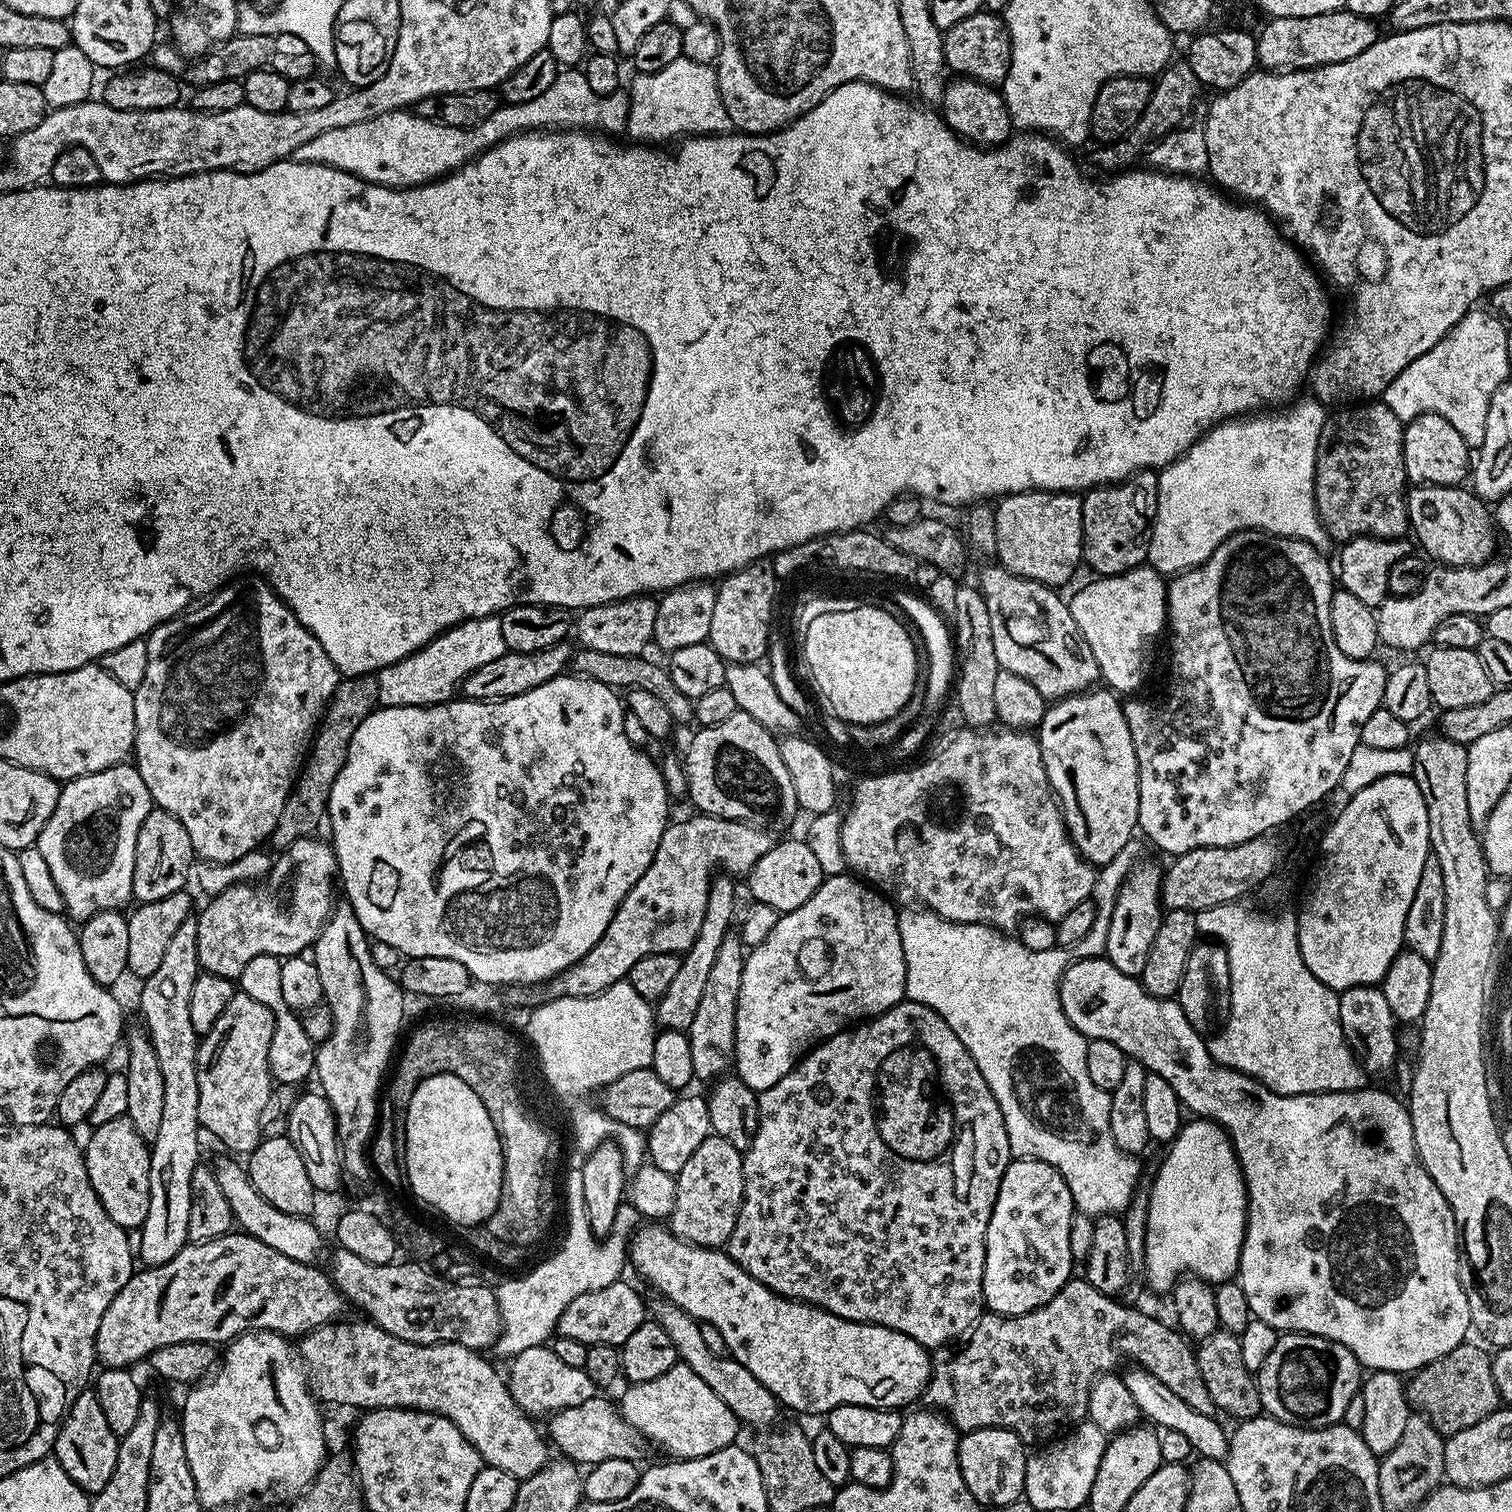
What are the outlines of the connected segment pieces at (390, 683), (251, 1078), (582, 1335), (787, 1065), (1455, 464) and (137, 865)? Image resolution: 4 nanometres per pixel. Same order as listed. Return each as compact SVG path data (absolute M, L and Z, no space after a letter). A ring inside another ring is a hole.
M499 615L455 624L453 628L447 628L441 636L435 636L429 644L422 646L414 654L375 673L378 701L385 708L426 708L430 704L443 704L457 695L464 679L474 674L478 666L486 666L486 662L502 658L502 654L507 651Z
M240 990L230 998L218 1022L199 1037L196 1069L200 1126L207 1135L209 1132L217 1136L232 1151L229 1153L250 1154L260 1145L260 1115L266 1102L270 1102L274 1087L267 1058L274 1026L275 1015L271 1010Z
M627 1279L616 1280L602 1290L591 1290L573 1299L566 1310L562 1310L562 1318L558 1318L555 1335L574 1339L575 1342L592 1344L622 1345L638 1326L646 1322L646 1304L644 1300L626 1282ZM645 1312L645 1316L644 1316Z
M855 875L829 876L800 908L781 915L766 942L745 955L736 1011L734 1072L746 1086L758 1094L765 1092L796 1067L800 1048L811 1049L817 1042L845 1031L853 1022L881 1016L905 999L902 934L898 934L898 912L891 903L883 891Z
M1427 412L1404 424L1403 464L1411 483L1455 487L1461 485L1469 475L1472 450L1458 430L1446 422L1446 418Z
M153 807L152 811L146 814L146 818L138 830L134 850L132 900L142 904L158 902L158 898L166 898L166 894L181 891L188 880L192 860L194 861L194 853L190 834L186 834L186 826L182 826L182 822L178 822L178 818L174 818L174 814Z

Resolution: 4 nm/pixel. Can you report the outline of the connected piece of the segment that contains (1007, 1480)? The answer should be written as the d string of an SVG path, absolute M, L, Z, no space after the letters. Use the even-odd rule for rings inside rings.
M979 1428L960 1436L958 1466L962 1470L962 1478L966 1478L970 1494L974 1494L981 1506L989 1509L1006 1506L1024 1496L1028 1457L1024 1441L1005 1428Z

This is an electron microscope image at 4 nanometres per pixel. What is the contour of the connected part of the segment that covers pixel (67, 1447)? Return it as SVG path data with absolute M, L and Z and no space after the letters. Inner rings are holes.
M85 1390L78 1394L78 1398L74 1398L56 1433L54 1458L82 1491L95 1494L104 1489L114 1474L119 1445L114 1430L110 1430L110 1422L106 1422L106 1414L102 1411L95 1391Z

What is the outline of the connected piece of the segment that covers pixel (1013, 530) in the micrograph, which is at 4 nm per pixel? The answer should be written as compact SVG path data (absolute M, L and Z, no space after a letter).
M1016 492L1012 496L1003 497L994 509L997 522L995 559L999 567L1027 580L1047 584L1049 588L1063 589L1063 584L1075 574L1076 567L1081 567L1084 554L1081 497L1075 492Z

